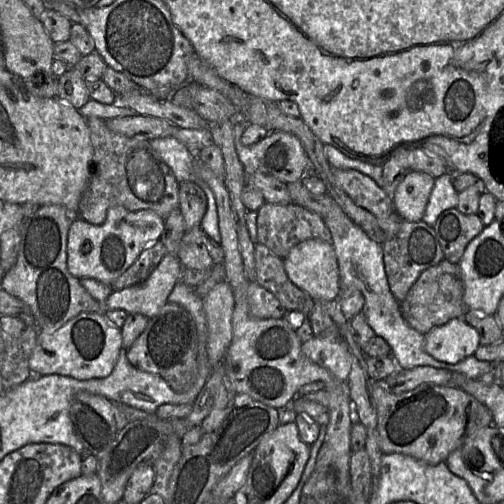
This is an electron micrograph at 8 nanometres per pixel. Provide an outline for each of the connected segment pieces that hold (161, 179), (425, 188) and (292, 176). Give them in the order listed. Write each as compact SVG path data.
M97 117L88 118L86 122L94 153L92 175L77 209L79 218L99 225L105 221L109 207L121 206L129 211L152 210L164 220L174 209L179 208L179 181L172 170L154 152L150 140L129 138L114 133L107 127L105 120Z
M410 170L395 190L393 205L399 216L407 221L422 220L435 178L425 172Z
M237 125L234 132L234 144L237 156L241 161L247 175L263 173L285 183L301 180L310 173L310 160L302 146L301 141L295 135L285 131L271 131L259 142L244 146L241 137L247 125Z

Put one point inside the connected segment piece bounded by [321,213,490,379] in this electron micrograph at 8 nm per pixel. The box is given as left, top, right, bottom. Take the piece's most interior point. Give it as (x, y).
(360, 259)

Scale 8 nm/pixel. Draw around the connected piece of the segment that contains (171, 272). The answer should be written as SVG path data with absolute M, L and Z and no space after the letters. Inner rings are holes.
M166 253L146 280L124 289L112 290L103 310L121 309L151 318L168 302L181 271L182 265L177 257Z

